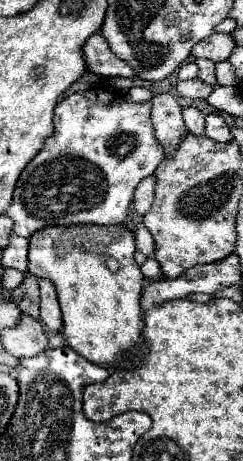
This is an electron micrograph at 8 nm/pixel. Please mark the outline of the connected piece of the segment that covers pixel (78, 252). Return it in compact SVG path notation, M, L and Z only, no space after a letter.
M81 224L81 226L49 226L41 232L35 232L29 240L29 272L37 278L49 278L55 282L59 304L63 312L63 336L67 346L73 348L79 356L99 364L103 368L121 366L121 358L131 354L137 344L143 340L143 312L141 312L141 290L143 274L133 258L135 252L135 234L127 226L99 226L99 224Z

